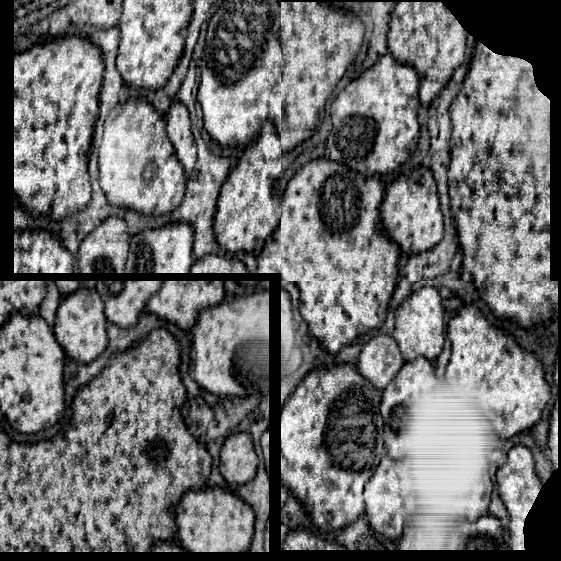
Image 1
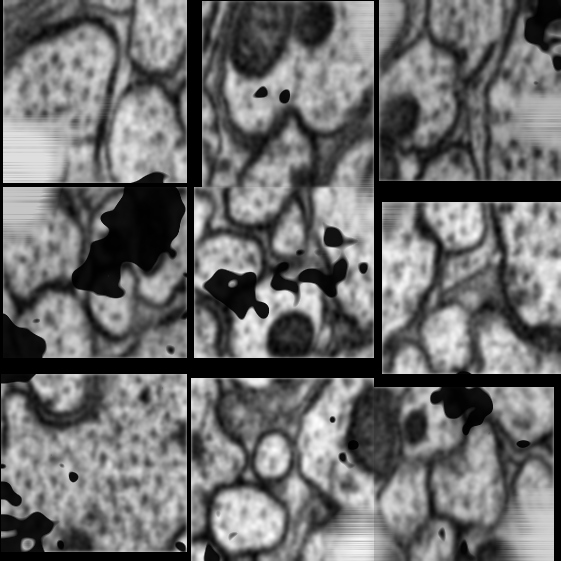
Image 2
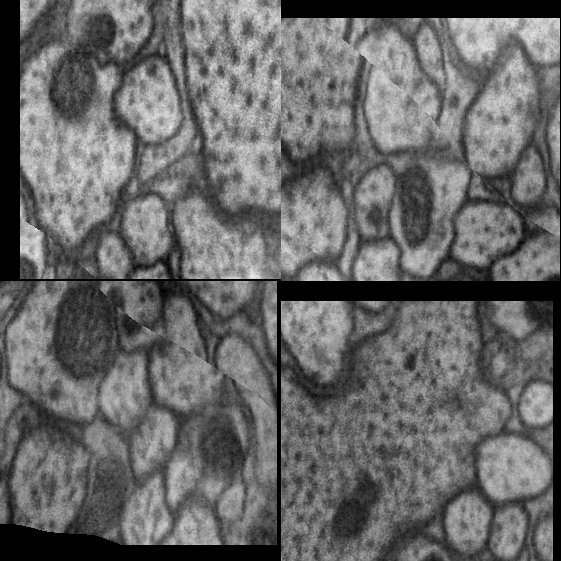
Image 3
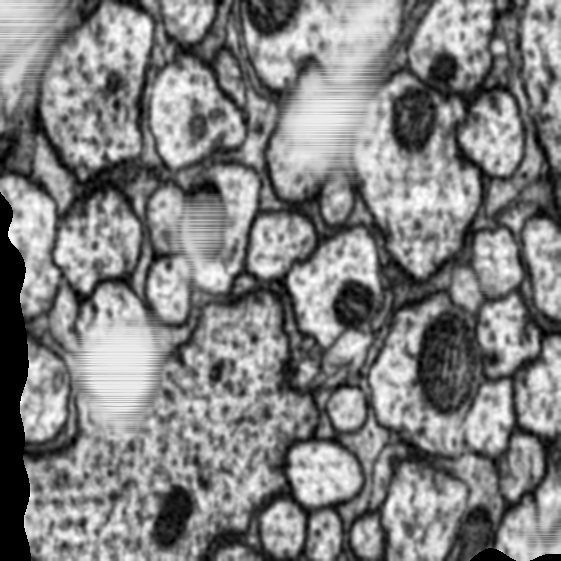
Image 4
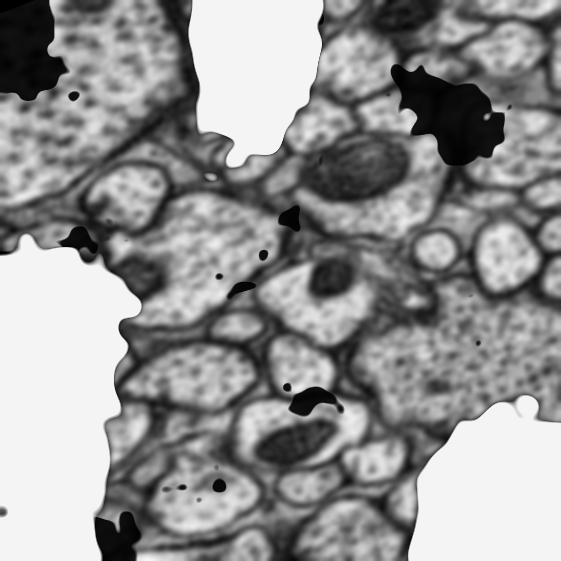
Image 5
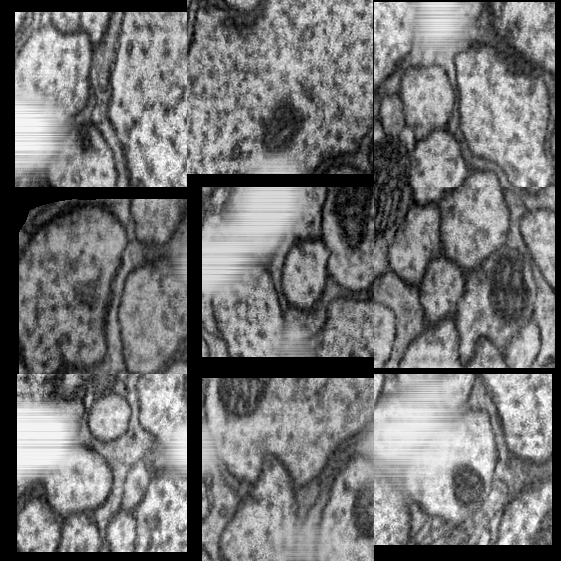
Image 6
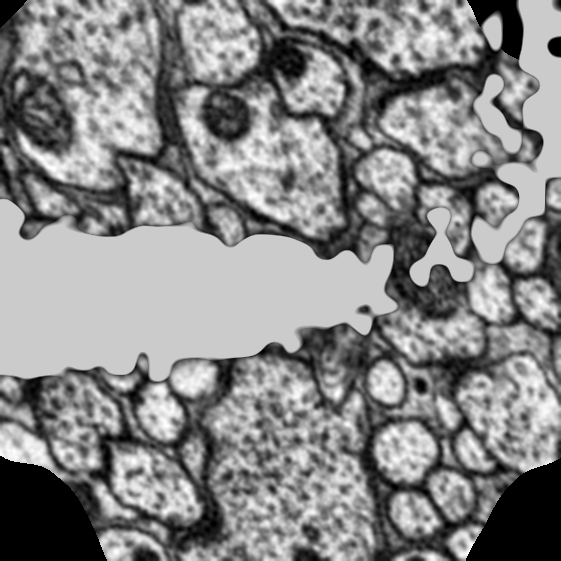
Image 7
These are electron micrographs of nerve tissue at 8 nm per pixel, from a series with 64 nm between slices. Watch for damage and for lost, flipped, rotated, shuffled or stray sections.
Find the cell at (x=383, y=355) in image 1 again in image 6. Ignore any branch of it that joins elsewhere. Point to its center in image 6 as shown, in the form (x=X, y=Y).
(x=391, y=107)

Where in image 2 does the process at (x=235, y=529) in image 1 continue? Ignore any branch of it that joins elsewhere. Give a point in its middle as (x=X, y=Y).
(x=245, y=519)

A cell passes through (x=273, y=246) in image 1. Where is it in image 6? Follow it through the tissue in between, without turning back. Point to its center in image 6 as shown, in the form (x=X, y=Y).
(x=459, y=380)

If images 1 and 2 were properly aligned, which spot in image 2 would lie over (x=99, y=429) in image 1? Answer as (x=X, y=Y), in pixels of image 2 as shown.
(x=130, y=411)

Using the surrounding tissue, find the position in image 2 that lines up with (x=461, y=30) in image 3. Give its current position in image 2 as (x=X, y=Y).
(x=237, y=94)

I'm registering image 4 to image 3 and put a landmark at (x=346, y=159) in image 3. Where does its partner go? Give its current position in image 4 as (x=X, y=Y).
(x=135, y=179)

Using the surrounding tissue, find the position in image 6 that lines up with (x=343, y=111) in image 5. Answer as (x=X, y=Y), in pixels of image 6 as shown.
(x=437, y=196)

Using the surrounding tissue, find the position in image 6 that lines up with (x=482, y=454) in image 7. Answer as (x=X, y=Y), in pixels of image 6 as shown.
(x=128, y=537)

